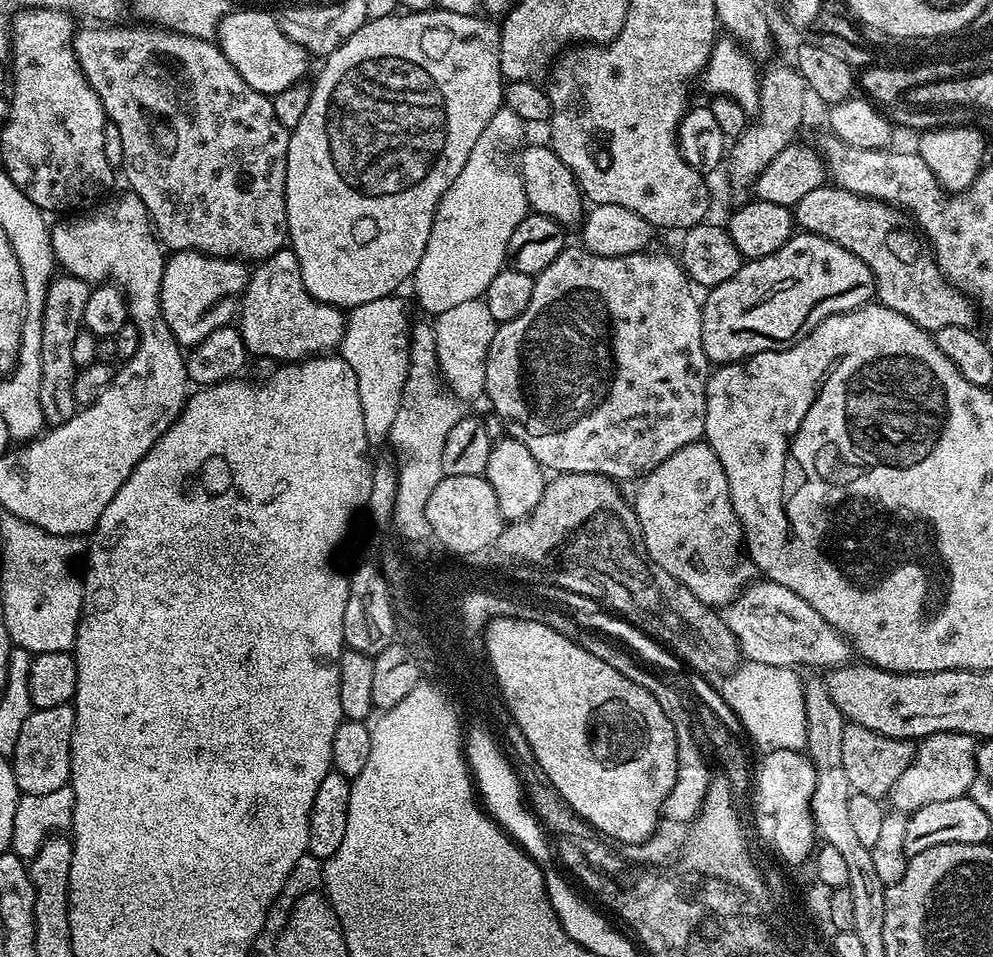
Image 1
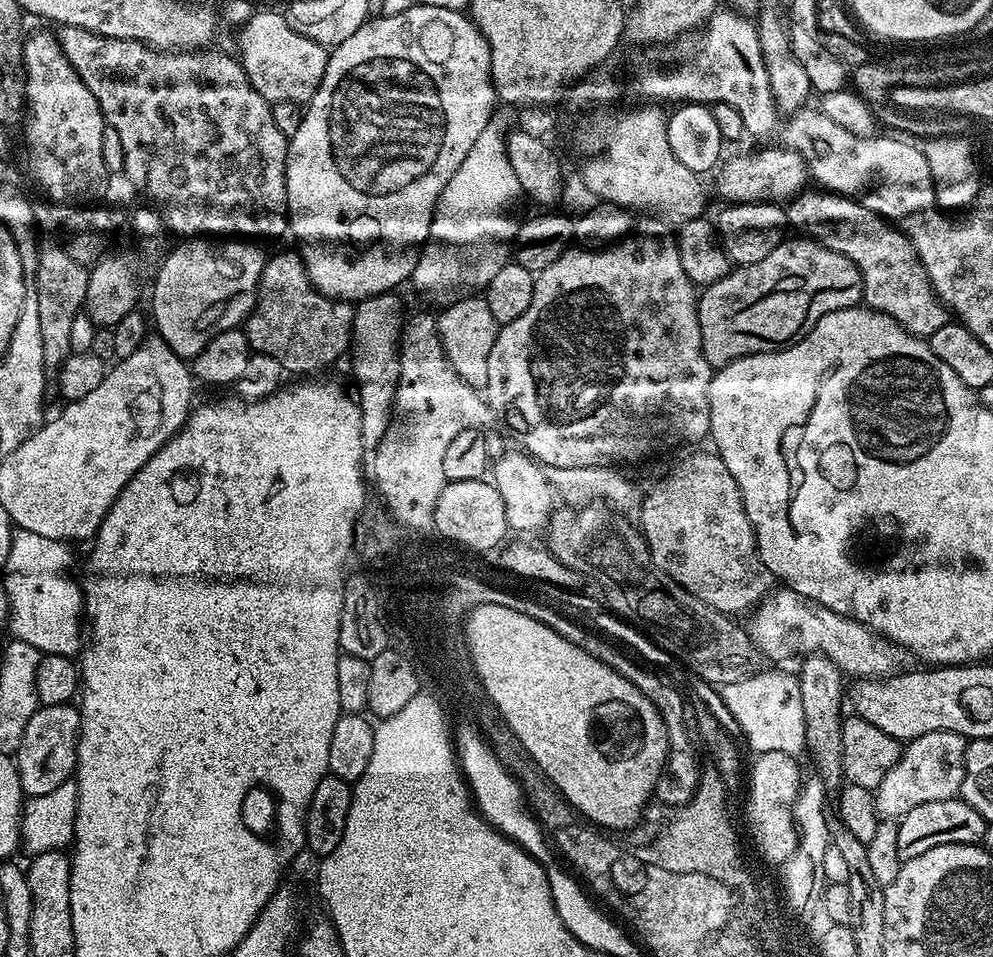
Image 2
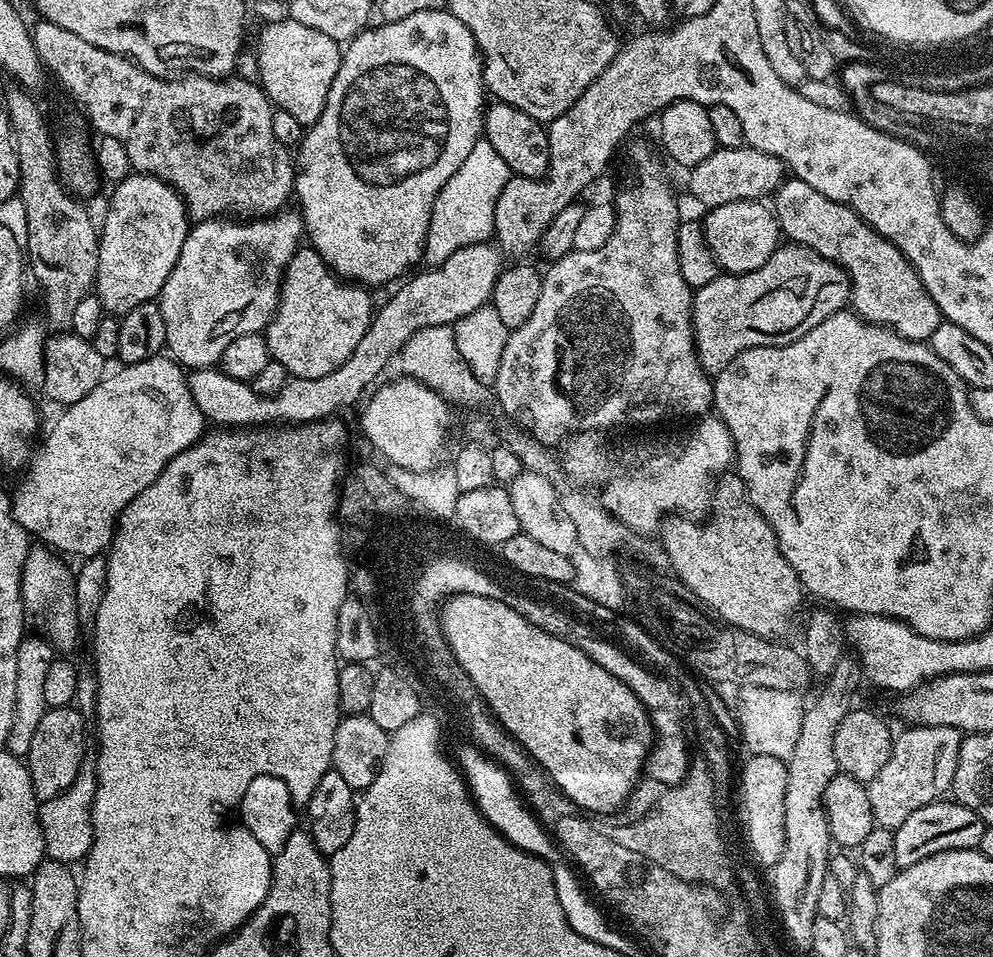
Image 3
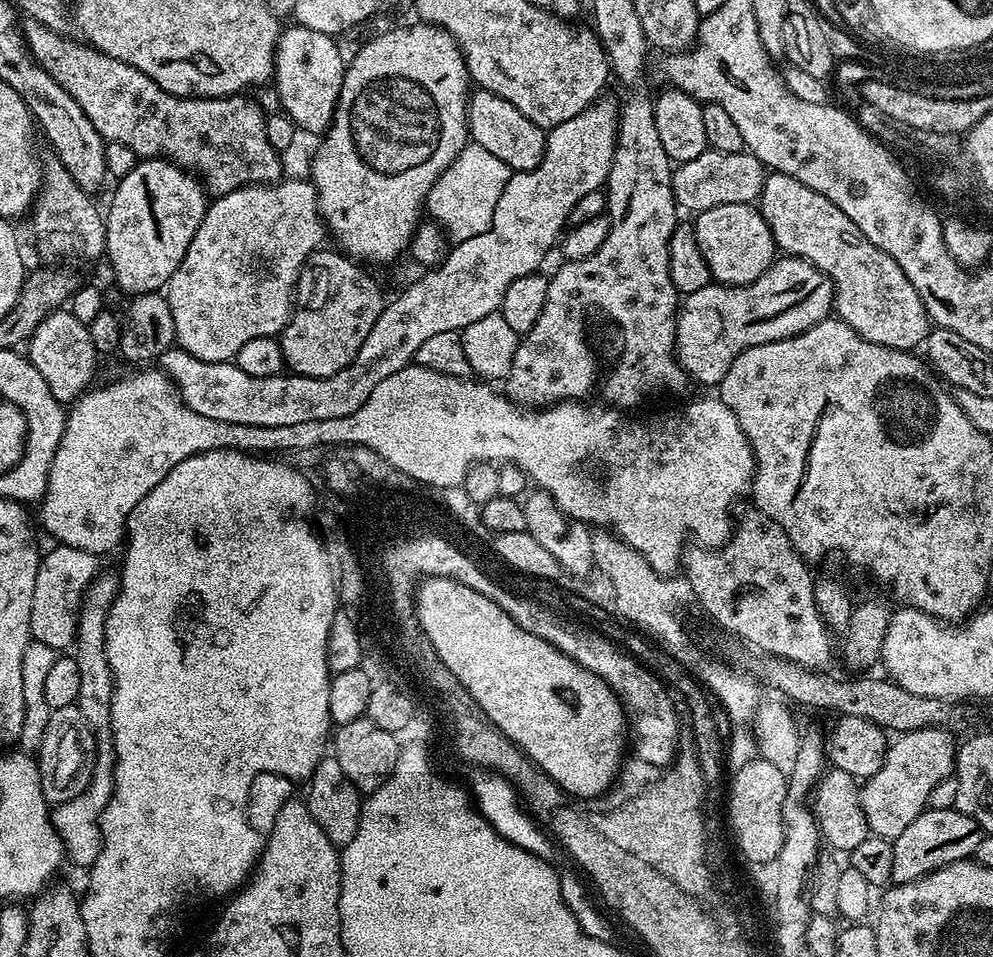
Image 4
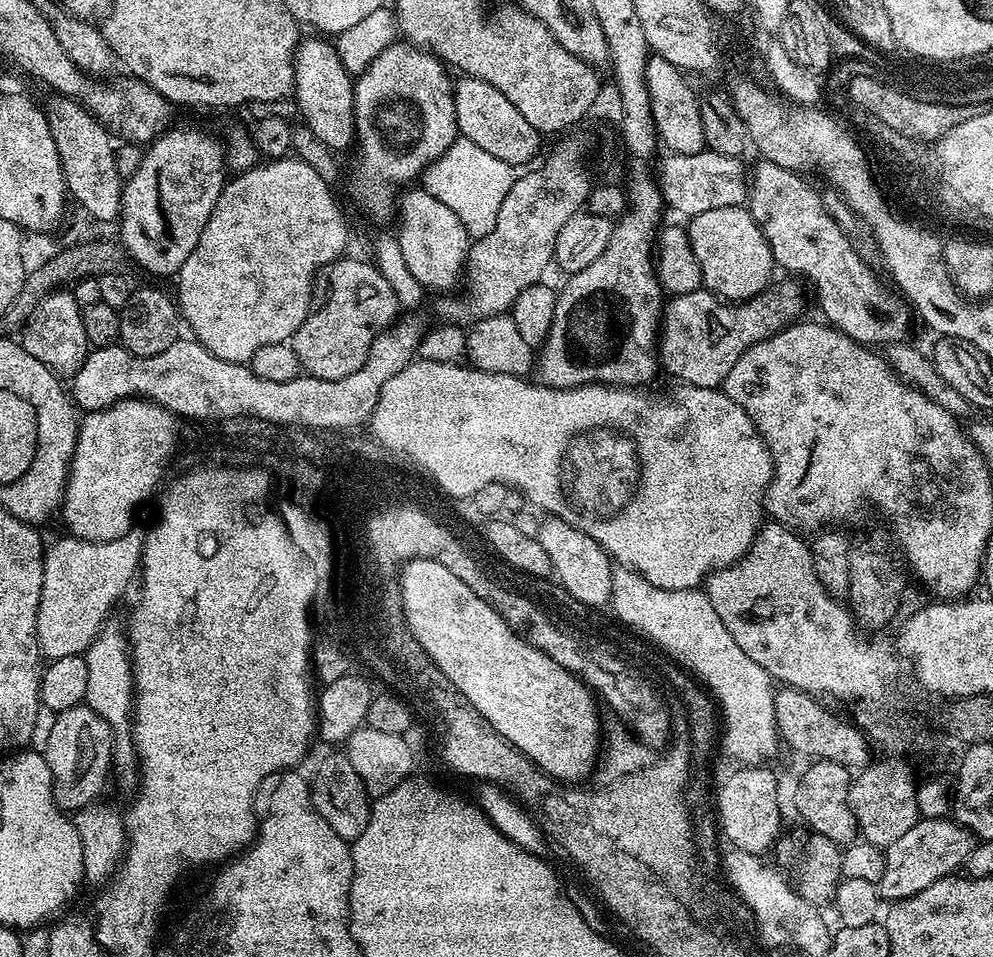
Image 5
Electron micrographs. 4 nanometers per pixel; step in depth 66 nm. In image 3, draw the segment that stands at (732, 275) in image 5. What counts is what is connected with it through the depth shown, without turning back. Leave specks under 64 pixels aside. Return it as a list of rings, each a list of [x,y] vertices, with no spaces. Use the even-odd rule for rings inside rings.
[[[739,200],[738,202],[726,202],[717,208],[709,208],[702,216],[706,242],[714,254],[717,265],[725,273],[741,276],[747,272],[758,270],[758,266],[766,266],[770,254],[774,254],[782,244],[780,223],[776,220],[776,213],[767,203],[758,200]]]

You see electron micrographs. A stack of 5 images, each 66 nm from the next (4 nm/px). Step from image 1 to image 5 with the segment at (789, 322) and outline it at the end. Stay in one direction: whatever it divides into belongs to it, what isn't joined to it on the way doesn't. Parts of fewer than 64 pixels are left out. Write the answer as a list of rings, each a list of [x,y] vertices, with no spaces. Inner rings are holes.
[[[775,288],[739,302],[721,300],[707,290],[671,297],[664,306],[662,331],[658,336],[659,367],[663,371],[665,368],[680,384],[720,388],[734,362],[738,362],[747,348],[780,331],[799,310],[798,289]]]

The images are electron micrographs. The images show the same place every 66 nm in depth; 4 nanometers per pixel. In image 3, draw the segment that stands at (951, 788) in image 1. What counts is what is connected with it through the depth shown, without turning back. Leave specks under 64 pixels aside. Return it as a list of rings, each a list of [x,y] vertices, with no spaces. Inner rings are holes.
[[[908,726],[905,732],[892,741],[892,753],[886,758],[886,766],[878,770],[873,780],[867,781],[870,794],[870,810],[877,825],[895,829],[927,804],[941,799],[951,789],[954,770],[958,770],[958,750],[962,733],[950,726]]]

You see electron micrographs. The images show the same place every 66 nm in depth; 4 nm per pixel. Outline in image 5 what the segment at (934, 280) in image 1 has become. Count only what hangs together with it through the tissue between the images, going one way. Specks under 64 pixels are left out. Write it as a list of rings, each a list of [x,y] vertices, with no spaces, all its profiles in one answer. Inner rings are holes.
[[[766,159],[759,163],[750,172],[746,207],[762,234],[766,234],[766,242],[770,242],[776,268],[805,276],[816,291],[816,300],[824,311],[823,319],[850,339],[865,346],[907,341],[908,327],[914,321],[909,305],[872,273],[871,266],[848,241],[851,240],[849,233],[843,232],[828,213],[823,195],[819,191],[816,193],[801,173],[791,172]]]

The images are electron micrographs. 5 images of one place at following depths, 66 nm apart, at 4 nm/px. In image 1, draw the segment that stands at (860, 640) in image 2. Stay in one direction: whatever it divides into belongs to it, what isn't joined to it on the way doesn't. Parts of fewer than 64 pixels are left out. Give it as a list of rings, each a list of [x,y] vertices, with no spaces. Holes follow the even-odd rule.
[[[764,578],[759,582],[753,582],[723,609],[722,615],[726,626],[734,634],[734,638],[740,643],[740,651],[749,661],[764,663],[766,666],[778,666],[792,668],[798,664],[809,664],[812,668],[827,666],[843,666],[853,659],[854,649],[848,639],[840,633],[810,602],[798,598],[794,590],[786,586],[778,586],[774,581]]]

